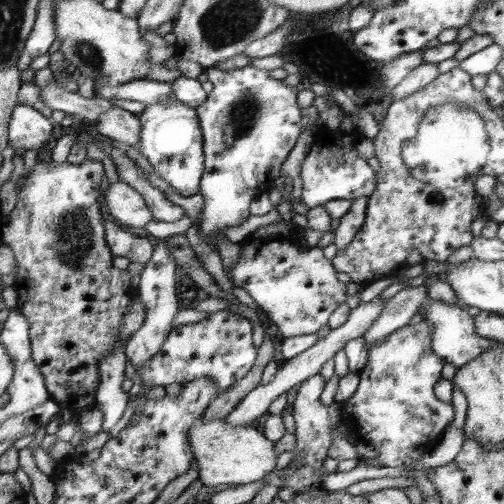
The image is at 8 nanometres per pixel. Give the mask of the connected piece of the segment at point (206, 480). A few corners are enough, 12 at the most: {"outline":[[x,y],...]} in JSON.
{"outline":[[197,418],[204,489],[264,481],[280,453],[254,423]]}

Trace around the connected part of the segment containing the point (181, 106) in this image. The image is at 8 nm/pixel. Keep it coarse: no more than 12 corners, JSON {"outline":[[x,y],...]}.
{"outline":[[175,96],[139,115],[140,152],[181,196],[206,168],[198,111]]}

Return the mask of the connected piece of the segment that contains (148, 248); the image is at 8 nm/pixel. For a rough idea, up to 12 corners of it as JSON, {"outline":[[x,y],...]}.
{"outline":[[106,219],[107,246],[116,257],[148,263],[152,242]]}

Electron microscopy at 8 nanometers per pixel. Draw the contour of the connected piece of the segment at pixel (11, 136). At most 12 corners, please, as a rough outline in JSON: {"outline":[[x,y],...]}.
{"outline":[[17,104],[8,125],[14,149],[43,149],[54,122]]}

